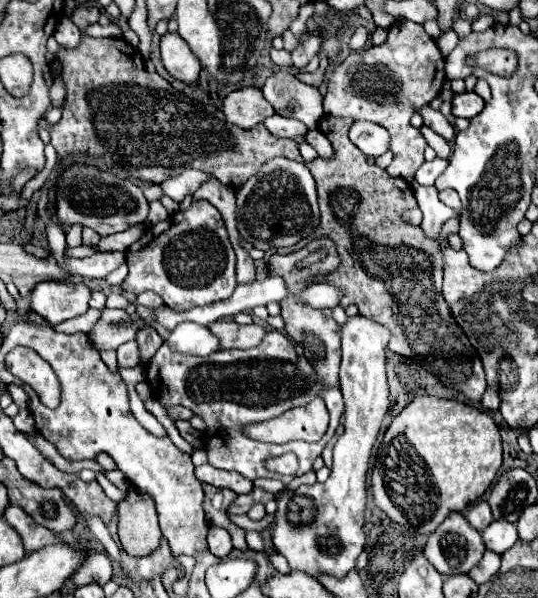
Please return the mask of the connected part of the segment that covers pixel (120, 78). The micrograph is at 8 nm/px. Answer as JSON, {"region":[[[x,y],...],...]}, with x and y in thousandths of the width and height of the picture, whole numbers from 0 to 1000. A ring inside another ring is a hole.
{"region":[[[154,60],[151,64],[151,74],[139,80],[139,84],[125,84],[125,80],[110,80],[106,87],[106,100],[117,107],[117,134],[125,140],[125,161],[121,161],[121,174],[117,174],[117,194],[106,207],[91,211],[91,231],[95,231],[95,241],[99,247],[106,251],[106,258],[113,264],[125,264],[125,258],[154,258],[154,261],[165,261],[165,264],[188,264],[191,271],[210,271],[210,284],[221,291],[221,294],[232,294],[232,298],[258,298],[258,301],[273,301],[273,304],[288,304],[288,308],[299,308],[322,294],[333,294],[340,284],[348,281],[362,281],[362,284],[374,284],[374,288],[385,288],[392,294],[400,294],[411,308],[441,318],[448,314],[467,294],[474,294],[481,288],[481,281],[504,268],[504,264],[515,264],[515,261],[526,261],[526,264],[537,264],[537,268],[552,268],[552,271],[563,271],[561,261],[556,254],[554,244],[548,236],[537,231],[511,231],[489,207],[478,207],[474,214],[467,217],[455,217],[455,214],[444,214],[429,204],[418,201],[414,187],[403,184],[400,177],[392,174],[374,174],[374,171],[359,171],[355,164],[348,164],[344,157],[336,157],[333,151],[325,151],[307,130],[299,130],[292,120],[277,124],[270,117],[270,104],[266,104],[266,94],[258,90],[255,80],[247,80],[243,74],[236,74],[232,67],[225,64],[165,64],[165,60]]]}

